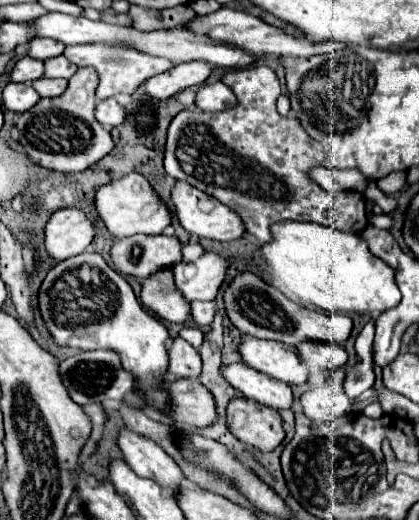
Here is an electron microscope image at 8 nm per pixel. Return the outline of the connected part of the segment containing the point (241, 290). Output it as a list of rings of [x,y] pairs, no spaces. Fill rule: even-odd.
[[[242,272],[234,278],[234,282],[224,292],[224,304],[230,322],[242,334],[264,338],[264,340],[276,340],[286,346],[296,346],[304,340],[342,344],[350,338],[352,332],[352,320],[346,314],[330,314],[330,312],[316,312],[302,308],[290,302],[282,292],[278,292],[274,286],[266,284],[252,272]]]

